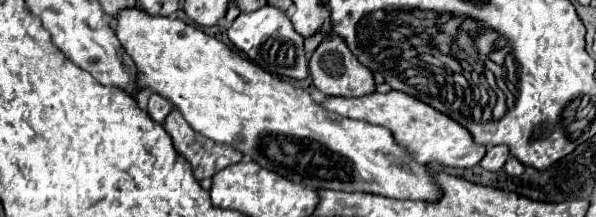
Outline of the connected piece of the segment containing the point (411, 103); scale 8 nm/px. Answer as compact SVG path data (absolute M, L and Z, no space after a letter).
M390 91L386 95L382 93L372 93L366 97L356 97L356 99L348 99L348 97L328 97L326 101L322 101L324 107L328 107L330 111L340 113L342 117L350 117L350 119L362 119L374 125L382 125L388 127L396 141L402 143L402 147L410 149L410 153L416 157L416 161L420 163L432 163L438 161L442 165L450 165L450 167L474 167L486 153L484 145L476 145L470 131L466 127L462 127L460 123L452 121L448 115L436 111L434 107L426 105L424 101L418 101L410 95L406 95L404 91Z

